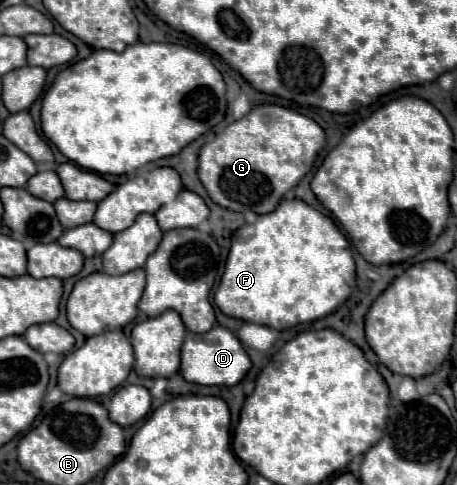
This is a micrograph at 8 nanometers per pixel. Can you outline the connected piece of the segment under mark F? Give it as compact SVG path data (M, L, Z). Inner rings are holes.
M284 199L272 213L234 233L214 301L230 317L282 331L334 313L354 287L352 251L334 221L300 199Z

